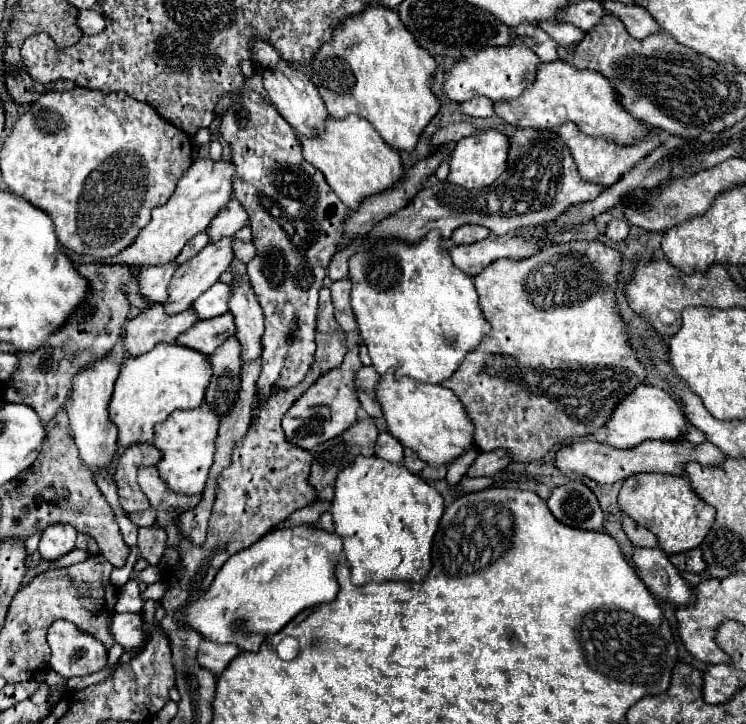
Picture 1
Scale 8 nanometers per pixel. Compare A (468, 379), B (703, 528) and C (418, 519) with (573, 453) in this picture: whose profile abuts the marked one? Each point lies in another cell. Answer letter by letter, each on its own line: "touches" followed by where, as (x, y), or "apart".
A: touches (571, 440)
B: touches (652, 472)
C: apart

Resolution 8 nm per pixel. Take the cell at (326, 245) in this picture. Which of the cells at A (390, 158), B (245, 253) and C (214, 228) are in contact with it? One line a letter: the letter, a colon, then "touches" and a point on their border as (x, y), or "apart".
A: touches (322, 175)
B: touches (254, 253)
C: touches (244, 210)

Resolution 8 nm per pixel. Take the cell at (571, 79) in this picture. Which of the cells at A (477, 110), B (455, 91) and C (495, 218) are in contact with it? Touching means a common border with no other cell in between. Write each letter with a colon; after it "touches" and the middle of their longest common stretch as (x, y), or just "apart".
A: touches (493, 108)
B: touches (523, 90)
C: touches (528, 127)

